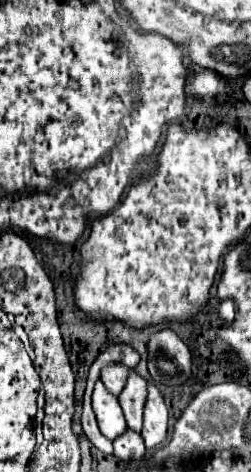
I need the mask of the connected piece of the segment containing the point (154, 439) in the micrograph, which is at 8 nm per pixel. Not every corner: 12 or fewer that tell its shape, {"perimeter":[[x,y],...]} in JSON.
{"perimeter":[[148,383],[142,437],[146,449],[166,441],[168,409]]}

